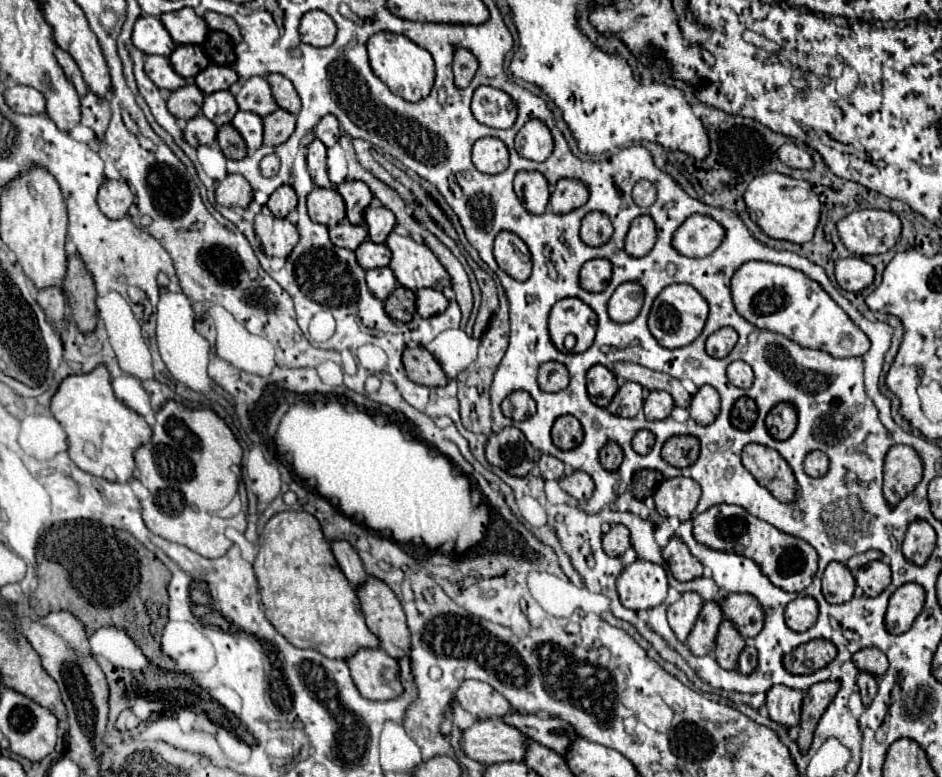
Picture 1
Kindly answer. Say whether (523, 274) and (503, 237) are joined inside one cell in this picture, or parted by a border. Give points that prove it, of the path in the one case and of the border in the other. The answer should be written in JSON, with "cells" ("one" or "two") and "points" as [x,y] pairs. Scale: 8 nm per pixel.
{"cells":"one","points":[[517,262]]}

